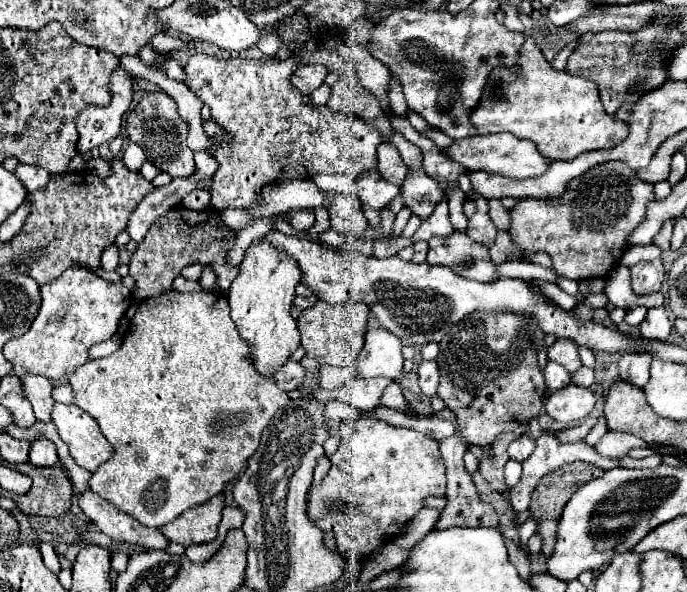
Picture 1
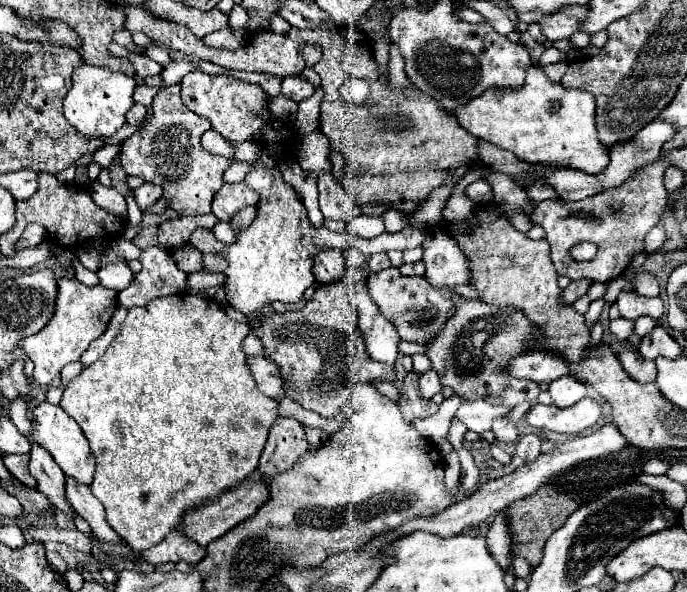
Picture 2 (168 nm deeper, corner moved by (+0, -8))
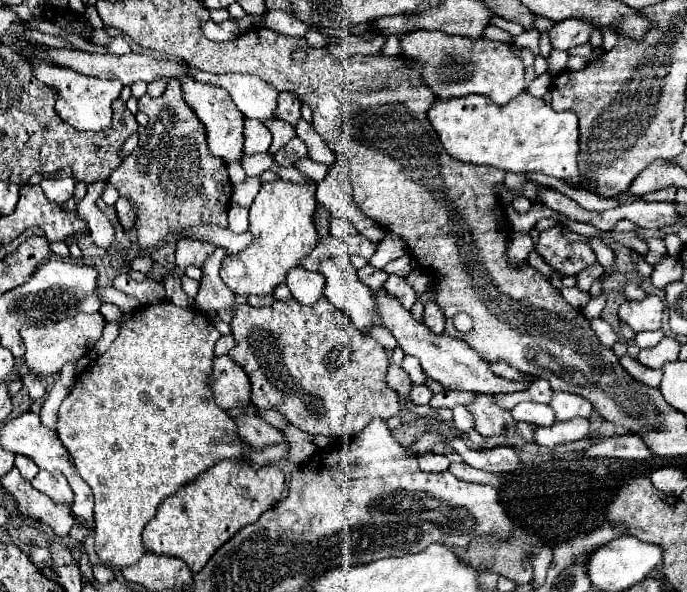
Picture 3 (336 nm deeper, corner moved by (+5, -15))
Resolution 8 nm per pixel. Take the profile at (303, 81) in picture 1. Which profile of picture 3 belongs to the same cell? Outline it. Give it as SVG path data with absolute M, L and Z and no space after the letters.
M280 93L276 115L278 119L296 125L300 121L300 99L294 93Z

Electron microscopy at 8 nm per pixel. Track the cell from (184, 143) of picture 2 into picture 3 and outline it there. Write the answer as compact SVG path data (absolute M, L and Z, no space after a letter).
M172 79L166 87L166 91L160 97L144 95L138 99L140 111L144 111L150 119L146 125L146 131L140 135L138 147L118 165L118 169L110 175L108 183L112 183L122 197L128 197L138 207L138 243L144 249L154 247L158 241L162 241L166 235L174 231L186 231L196 225L218 225L228 227L226 223L226 211L230 201L230 191L226 193L230 181L226 173L226 165L222 159L210 155L206 147L206 133L202 123L198 123L198 117L190 113L190 107L186 107L180 91L180 83Z

